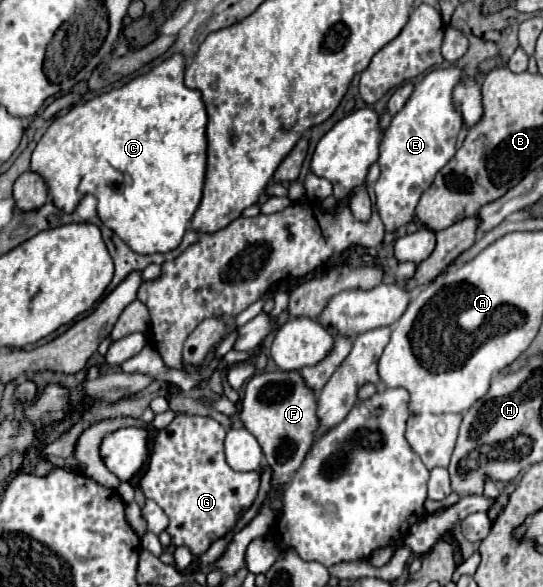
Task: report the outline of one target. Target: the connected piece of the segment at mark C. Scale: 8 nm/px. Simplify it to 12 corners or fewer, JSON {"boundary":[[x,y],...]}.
{"boundary":[[184,55],[52,121],[30,169],[132,251],[176,249],[208,115]]}

